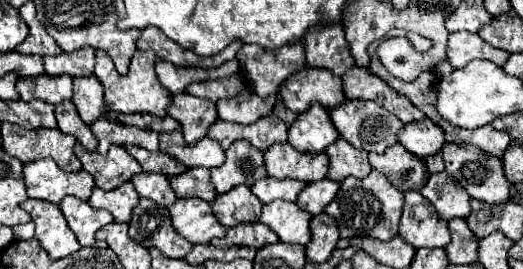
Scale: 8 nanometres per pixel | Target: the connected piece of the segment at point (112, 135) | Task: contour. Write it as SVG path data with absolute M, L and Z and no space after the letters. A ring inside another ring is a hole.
M113 115L93 123L91 131L99 141L97 153L101 155L107 155L111 145L137 145L147 151L159 151L159 135L151 135L151 131L139 131L137 127L123 127Z

